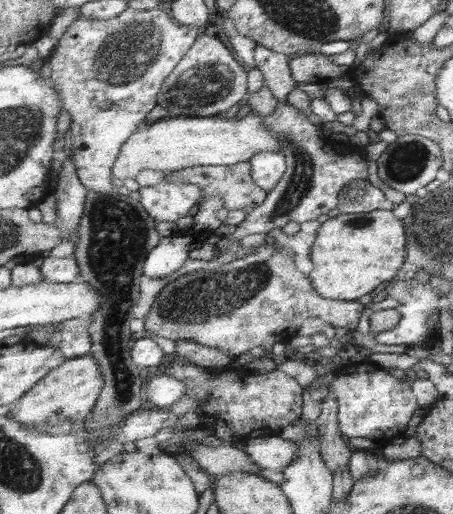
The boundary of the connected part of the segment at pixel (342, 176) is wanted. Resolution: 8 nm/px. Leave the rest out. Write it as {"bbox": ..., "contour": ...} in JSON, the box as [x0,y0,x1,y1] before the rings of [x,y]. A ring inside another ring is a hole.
{"bbox":[228,101,368,242],"contour":[[[280,101],[276,112],[270,116],[264,116],[263,120],[270,132],[280,134],[288,143],[282,147],[282,153],[287,157],[288,169],[281,182],[268,191],[266,202],[254,207],[244,223],[241,223],[233,234],[228,236],[229,242],[240,241],[251,233],[265,233],[270,235],[274,227],[282,227],[288,221],[304,223],[318,219],[320,215],[330,213],[338,205],[340,193],[346,183],[354,183],[358,180],[366,180],[368,177],[368,165],[366,159],[358,154],[342,153],[337,146],[321,136],[318,136],[318,128],[302,111],[286,101]],[[332,145],[332,152],[326,153],[322,147]]]}

